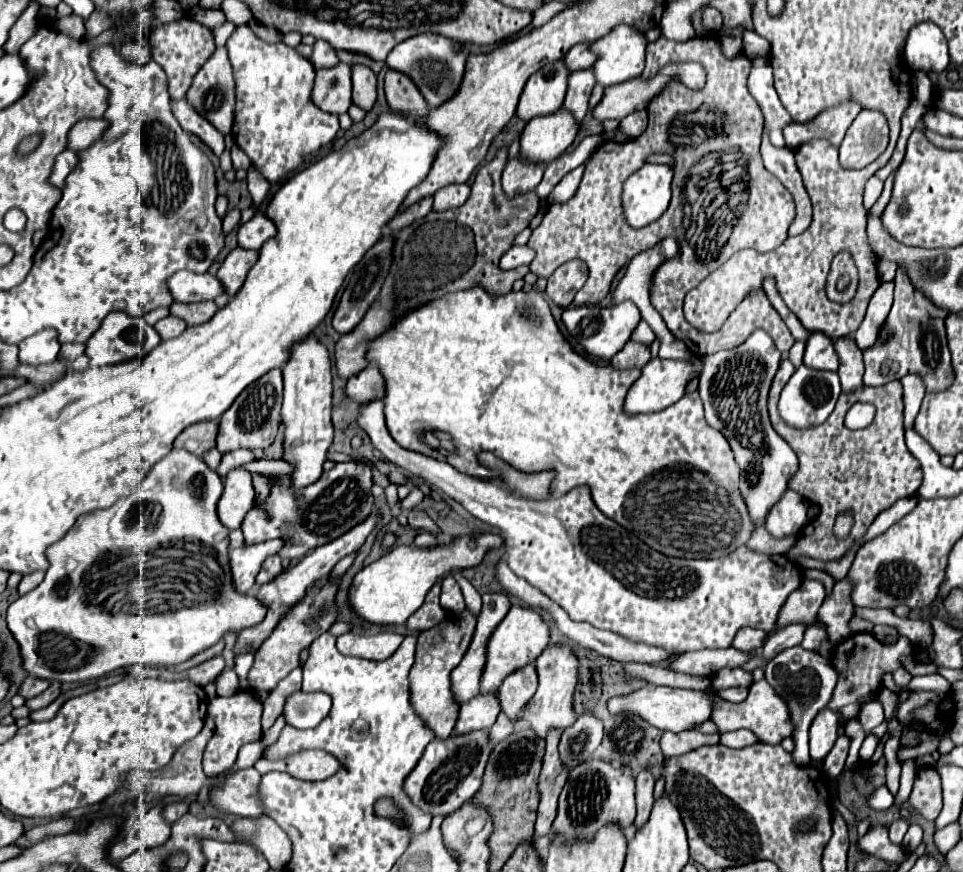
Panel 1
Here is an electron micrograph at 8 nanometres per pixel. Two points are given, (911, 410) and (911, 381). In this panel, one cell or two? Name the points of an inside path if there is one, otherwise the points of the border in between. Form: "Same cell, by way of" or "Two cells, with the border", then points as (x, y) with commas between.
Same cell, by way of (912, 396)

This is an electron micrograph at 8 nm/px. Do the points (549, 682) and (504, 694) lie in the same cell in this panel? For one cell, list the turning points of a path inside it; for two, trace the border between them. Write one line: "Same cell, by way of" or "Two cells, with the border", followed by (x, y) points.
Two cells, with the border (520, 716), (523, 709), (528, 705), (528, 702), (534, 697), (534, 694), (536, 694), (539, 686), (539, 678), (537, 669), (535, 669), (535, 663)

